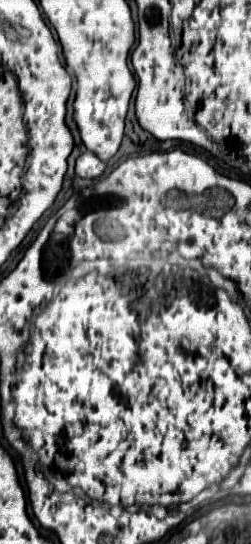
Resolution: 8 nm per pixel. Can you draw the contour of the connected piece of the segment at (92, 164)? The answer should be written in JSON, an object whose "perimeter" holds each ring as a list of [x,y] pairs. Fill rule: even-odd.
{"perimeter":[[[85,152],[75,162],[75,174],[79,178],[99,178],[105,170],[105,162],[101,162],[93,152]]]}

